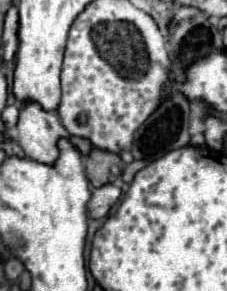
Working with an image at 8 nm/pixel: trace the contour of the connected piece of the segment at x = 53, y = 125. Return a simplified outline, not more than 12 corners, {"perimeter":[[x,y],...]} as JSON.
{"perimeter":[[21,104],[17,142],[25,156],[53,164],[69,136],[55,112]]}

